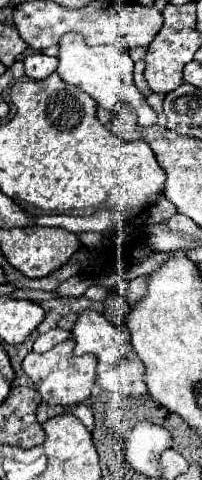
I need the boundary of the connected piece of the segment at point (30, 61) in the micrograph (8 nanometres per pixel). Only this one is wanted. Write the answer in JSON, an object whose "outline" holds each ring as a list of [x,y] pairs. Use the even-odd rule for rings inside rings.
{"outline":[[[36,53],[24,59],[26,75],[30,79],[46,79],[56,71],[56,57],[48,57],[44,53]]]}

